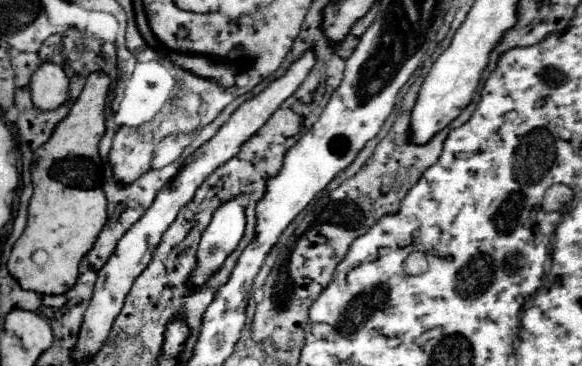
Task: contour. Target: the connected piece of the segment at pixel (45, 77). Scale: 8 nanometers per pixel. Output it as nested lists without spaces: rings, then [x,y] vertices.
[[[44,62],[32,76],[32,102],[40,110],[56,110],[68,100],[68,76],[58,64]]]

